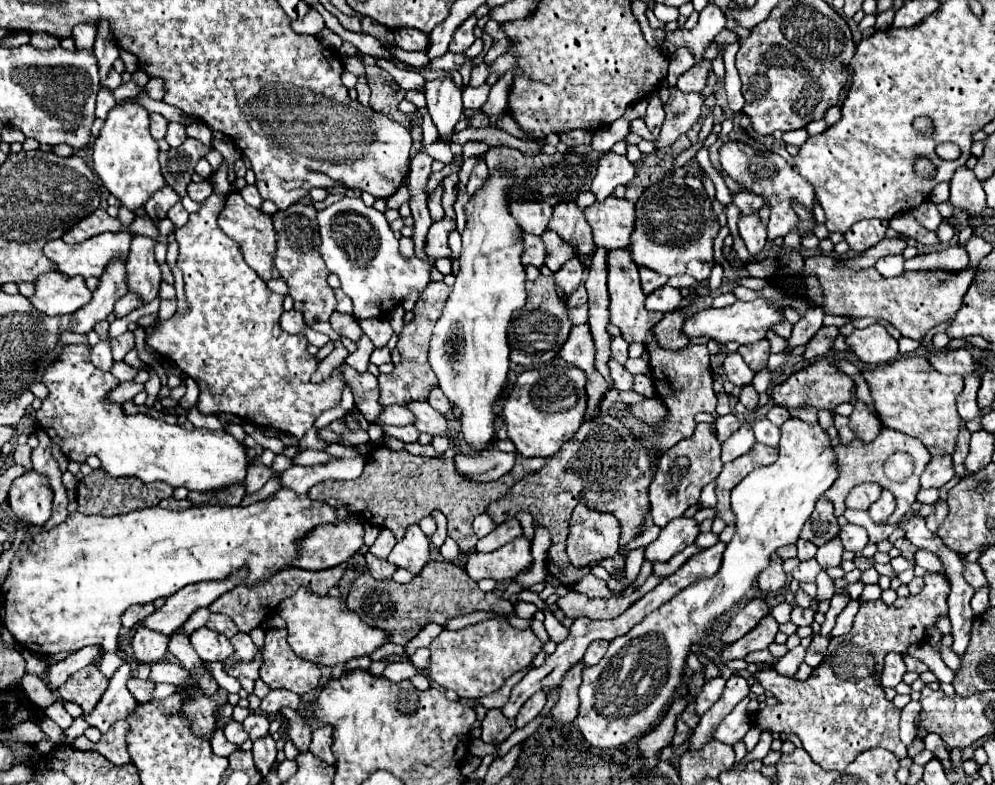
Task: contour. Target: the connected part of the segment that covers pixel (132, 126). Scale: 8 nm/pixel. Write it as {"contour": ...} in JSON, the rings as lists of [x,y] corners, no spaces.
{"contour":[[[135,101],[117,103],[109,111],[99,131],[99,137],[95,139],[93,163],[95,163],[97,175],[101,177],[109,193],[115,195],[121,201],[121,205],[125,205],[127,209],[135,211],[143,207],[151,199],[151,195],[165,185],[163,175],[159,171],[157,155],[159,155],[159,147],[149,133],[147,109]]]}

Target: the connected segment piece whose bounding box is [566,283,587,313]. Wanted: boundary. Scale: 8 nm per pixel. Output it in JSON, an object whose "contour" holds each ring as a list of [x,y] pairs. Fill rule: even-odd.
{"contour":[[[585,283],[579,285],[579,289],[575,289],[575,293],[572,293],[566,301],[567,312],[576,307],[587,303],[587,291],[585,291]]]}

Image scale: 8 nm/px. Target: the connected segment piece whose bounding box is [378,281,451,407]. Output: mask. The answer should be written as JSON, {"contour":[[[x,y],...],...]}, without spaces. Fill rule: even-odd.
{"contour":[[[443,281],[429,283],[423,289],[423,293],[421,293],[421,297],[413,309],[413,319],[403,327],[399,341],[397,341],[397,349],[401,351],[401,363],[395,366],[389,375],[381,373],[378,376],[379,389],[381,389],[379,405],[385,407],[385,405],[393,405],[393,403],[407,405],[409,401],[427,401],[431,389],[437,387],[437,377],[435,377],[435,373],[427,361],[427,355],[429,355],[429,341],[431,341],[433,325],[441,317],[441,309],[447,301],[449,291],[451,291],[451,287],[447,287]]]}

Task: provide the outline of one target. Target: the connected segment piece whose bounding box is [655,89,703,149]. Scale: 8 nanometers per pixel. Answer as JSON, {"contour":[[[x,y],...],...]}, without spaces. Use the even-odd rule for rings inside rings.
{"contour":[[[679,89],[671,91],[671,97],[665,105],[665,123],[661,127],[655,149],[669,147],[679,135],[689,131],[693,123],[701,117],[703,97],[701,93],[681,93]]]}

